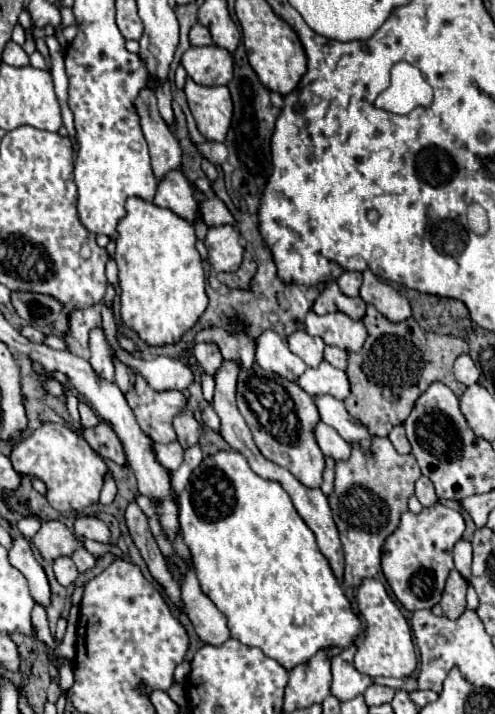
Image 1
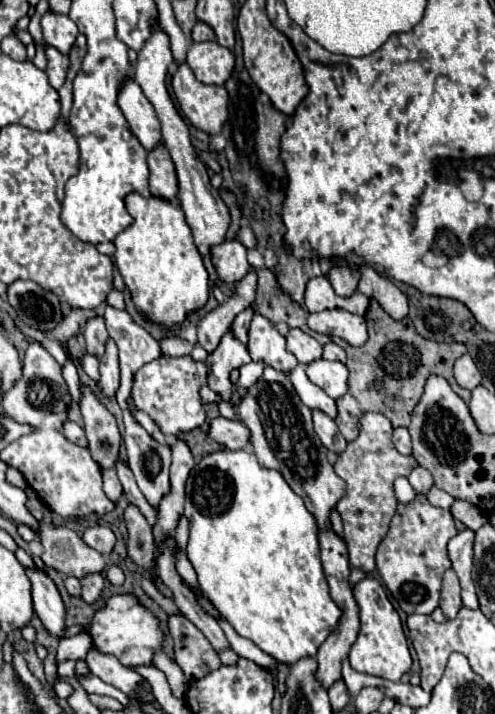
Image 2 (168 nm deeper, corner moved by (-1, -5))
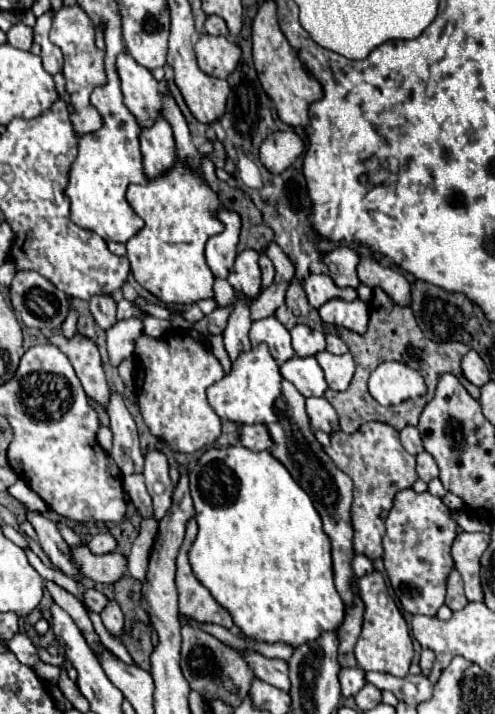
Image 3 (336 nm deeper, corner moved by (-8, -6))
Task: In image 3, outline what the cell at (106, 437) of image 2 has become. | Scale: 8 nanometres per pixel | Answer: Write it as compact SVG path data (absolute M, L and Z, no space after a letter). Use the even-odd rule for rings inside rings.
M56 333L50 337L50 343L60 347L70 357L86 395L94 399L100 407L108 409L110 389L106 385L106 377L104 377L102 363L100 363L100 353L94 341L78 333L72 339L64 339L62 333Z

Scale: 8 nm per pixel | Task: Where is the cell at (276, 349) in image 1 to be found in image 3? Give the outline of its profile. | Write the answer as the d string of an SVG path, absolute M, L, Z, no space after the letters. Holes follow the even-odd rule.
M266 317L262 321L252 323L250 343L254 347L258 347L260 343L266 343L272 357L278 361L278 365L282 365L284 361L296 357L296 353L290 345L290 333L276 317Z

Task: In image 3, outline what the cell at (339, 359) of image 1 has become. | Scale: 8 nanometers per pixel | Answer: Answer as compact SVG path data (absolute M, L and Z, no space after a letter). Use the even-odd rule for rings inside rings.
M328 333L326 335L326 351L330 351L332 355L344 355L344 353L348 353L348 347L338 335Z

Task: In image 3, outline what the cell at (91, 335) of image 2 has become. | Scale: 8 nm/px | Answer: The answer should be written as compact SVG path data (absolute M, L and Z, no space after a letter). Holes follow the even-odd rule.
M92 297L90 313L102 331L108 331L116 323L116 303L112 297Z

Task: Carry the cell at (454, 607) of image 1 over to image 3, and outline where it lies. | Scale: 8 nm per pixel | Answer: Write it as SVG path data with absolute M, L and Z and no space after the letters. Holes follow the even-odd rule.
M454 569L448 577L448 593L446 593L446 605L452 611L460 611L462 607L466 607L466 597L464 597L464 585L462 585L462 577L460 573Z

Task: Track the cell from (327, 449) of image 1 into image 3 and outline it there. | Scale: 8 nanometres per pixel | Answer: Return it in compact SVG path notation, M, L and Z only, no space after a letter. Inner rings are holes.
M310 397L306 399L306 411L310 415L310 423L314 429L320 429L324 433L336 433L340 431L340 421L334 411L334 407L324 397Z

